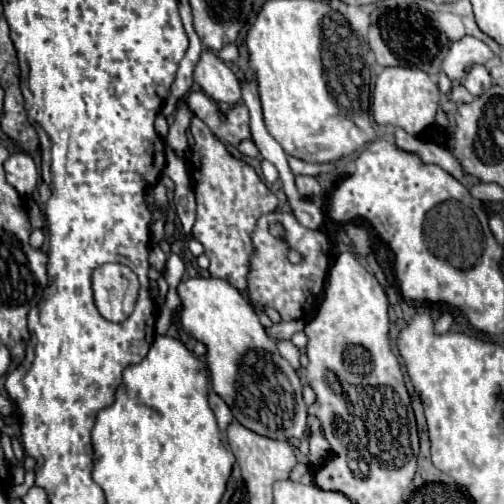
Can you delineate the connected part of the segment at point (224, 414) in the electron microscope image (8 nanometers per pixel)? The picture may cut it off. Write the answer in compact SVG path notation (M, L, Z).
M210 392L210 394L208 394L208 402L210 402L210 408L212 408L214 414L216 414L216 420L218 420L220 430L224 432L226 426L232 422L232 412L230 412L230 408L226 406L226 402L224 402L216 392Z

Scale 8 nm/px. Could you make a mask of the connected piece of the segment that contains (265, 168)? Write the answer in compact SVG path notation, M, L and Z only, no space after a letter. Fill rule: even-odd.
M262 160L262 162L260 162L260 168L262 168L262 176L264 176L264 180L266 180L268 184L274 184L274 182L278 180L278 170L276 170L274 164L270 164L268 160Z

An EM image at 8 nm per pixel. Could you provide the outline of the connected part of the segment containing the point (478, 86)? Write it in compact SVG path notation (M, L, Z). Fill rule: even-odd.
M480 64L480 66L474 66L468 76L464 78L462 86L472 94L472 96L482 96L490 86L492 86L492 76L490 72Z

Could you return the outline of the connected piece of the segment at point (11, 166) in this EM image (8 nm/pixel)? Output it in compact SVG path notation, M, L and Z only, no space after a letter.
M17 151L4 162L6 180L22 194L30 196L36 188L39 178L39 170L34 164L30 154L24 151Z

